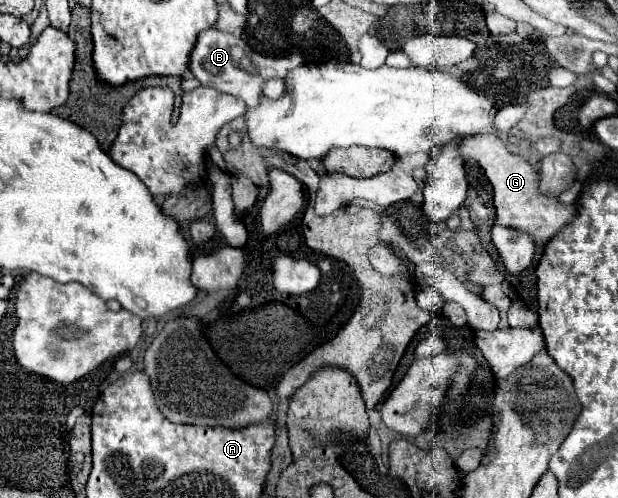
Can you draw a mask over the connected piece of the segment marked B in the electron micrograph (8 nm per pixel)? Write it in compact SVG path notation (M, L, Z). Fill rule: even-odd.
M206 29L200 33L198 43L190 57L190 71L192 75L208 87L216 87L222 93L234 95L242 99L248 107L256 107L262 99L262 85L268 79L274 77L286 77L292 69L302 65L300 55L288 55L288 57L264 57L256 53L248 43L236 35L218 31L218 29Z

